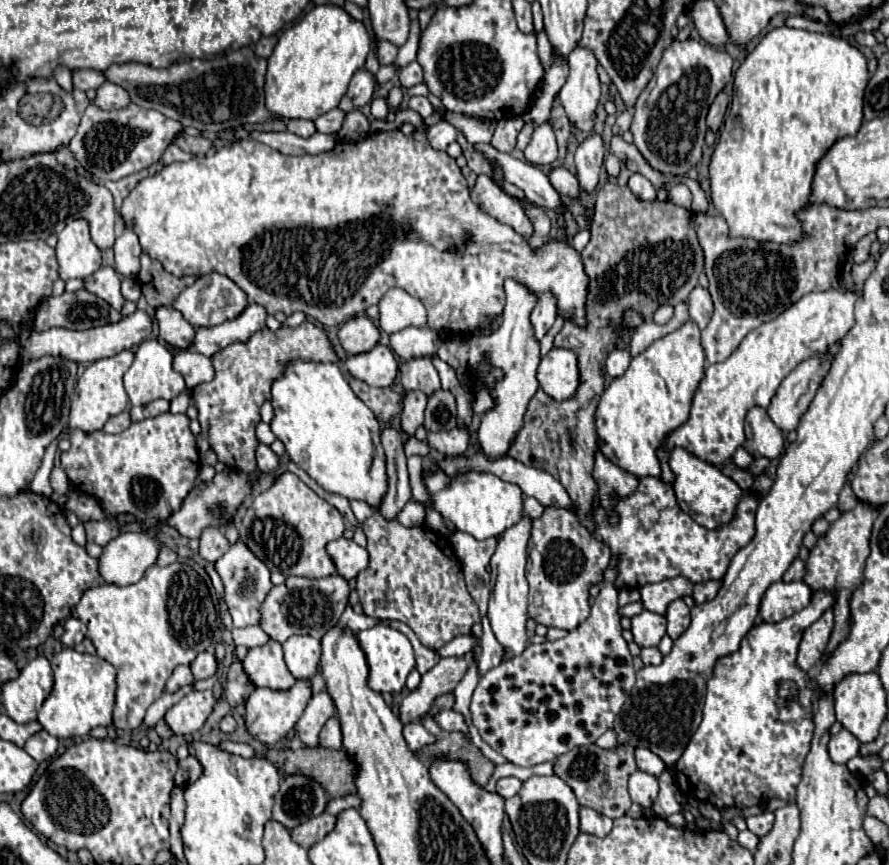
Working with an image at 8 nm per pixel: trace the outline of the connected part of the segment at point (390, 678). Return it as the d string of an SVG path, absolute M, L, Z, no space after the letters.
M373 626L369 630L363 630L357 634L359 644L367 656L367 664L369 664L369 686L377 692L391 692L391 694L399 694L405 686L405 680L409 676L409 672L415 668L415 656L413 656L413 646L407 640L405 634L401 634L399 630L391 628L391 626Z

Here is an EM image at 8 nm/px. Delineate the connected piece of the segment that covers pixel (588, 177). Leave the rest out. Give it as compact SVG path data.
M589 134L577 148L575 166L581 190L591 194L599 184L599 170L603 166L603 142L599 134Z

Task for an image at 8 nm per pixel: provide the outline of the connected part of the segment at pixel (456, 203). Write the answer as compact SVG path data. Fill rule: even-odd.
M401 130L377 132L355 144L339 142L325 154L303 156L285 156L257 140L239 140L223 146L215 154L209 152L189 162L173 162L163 166L155 176L143 178L125 198L121 218L123 222L133 222L143 252L159 260L173 276L219 272L231 278L249 300L261 304L269 314L285 312L285 316L289 316L299 310L323 326L339 326L377 304L389 288L397 286L423 302L429 314L429 328L461 334L469 330L469 334L475 334L483 326L495 326L493 316L501 314L505 306L503 280L511 276L535 294L551 290L557 296L559 312L565 318L573 318L579 326L585 326L589 280L581 256L573 246L553 240L537 252L531 250L527 238L485 214L469 198L467 180L455 158L447 152L433 150L423 130L415 130L409 136ZM343 230L351 234L353 268L331 268L329 258L339 258L335 240L341 238L335 236L343 236ZM327 232L331 232L333 238L319 240L319 236ZM315 254L327 256L321 270L319 262L313 262Z

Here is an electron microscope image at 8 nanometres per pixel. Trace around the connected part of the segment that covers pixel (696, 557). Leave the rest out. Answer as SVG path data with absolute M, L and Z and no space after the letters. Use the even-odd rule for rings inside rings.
M649 476L641 480L639 488L629 498L621 498L617 502L615 510L621 516L617 526L607 522L603 508L593 510L593 520L597 524L597 536L607 542L615 556L619 556L619 576L615 580L617 588L641 588L645 584L661 582L673 576L685 576L691 582L705 582L721 580L733 554L737 554L737 550L747 546L753 538L757 502L757 496L747 492L737 506L735 518L729 524L721 526L719 530L707 530L677 506L675 492L669 484ZM649 504L659 512L659 518L653 524L645 524L641 518L641 508Z

